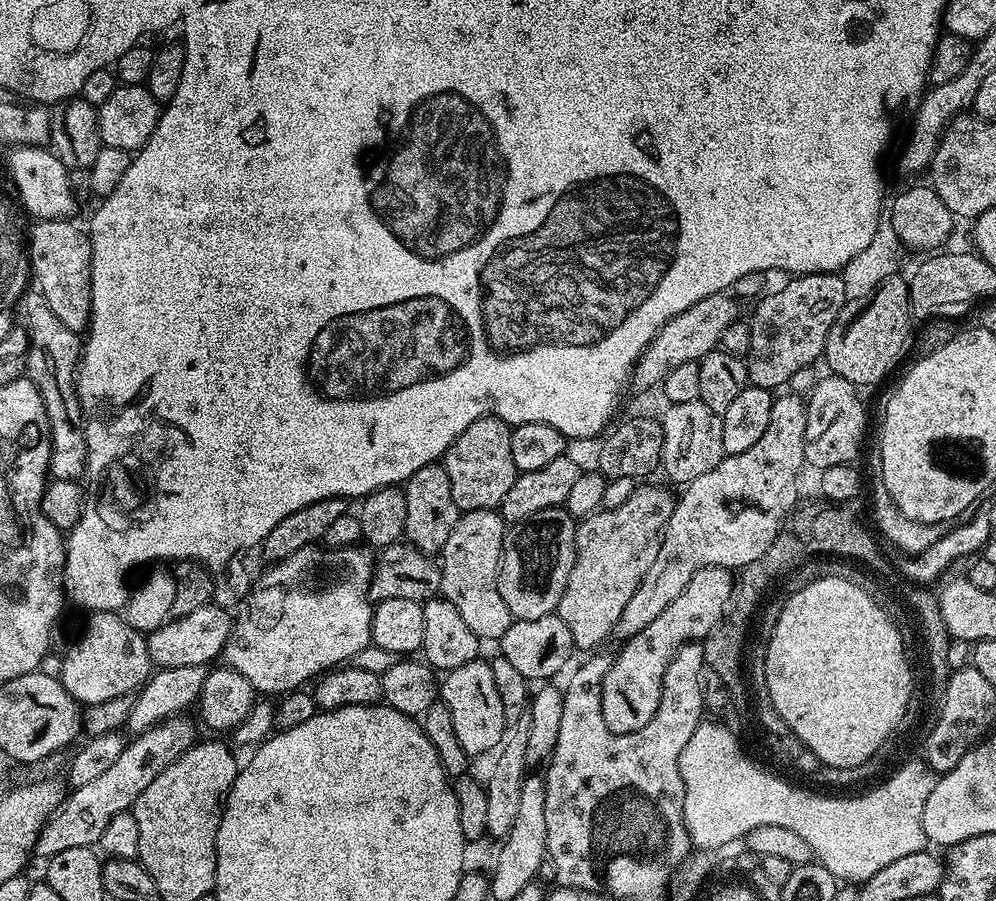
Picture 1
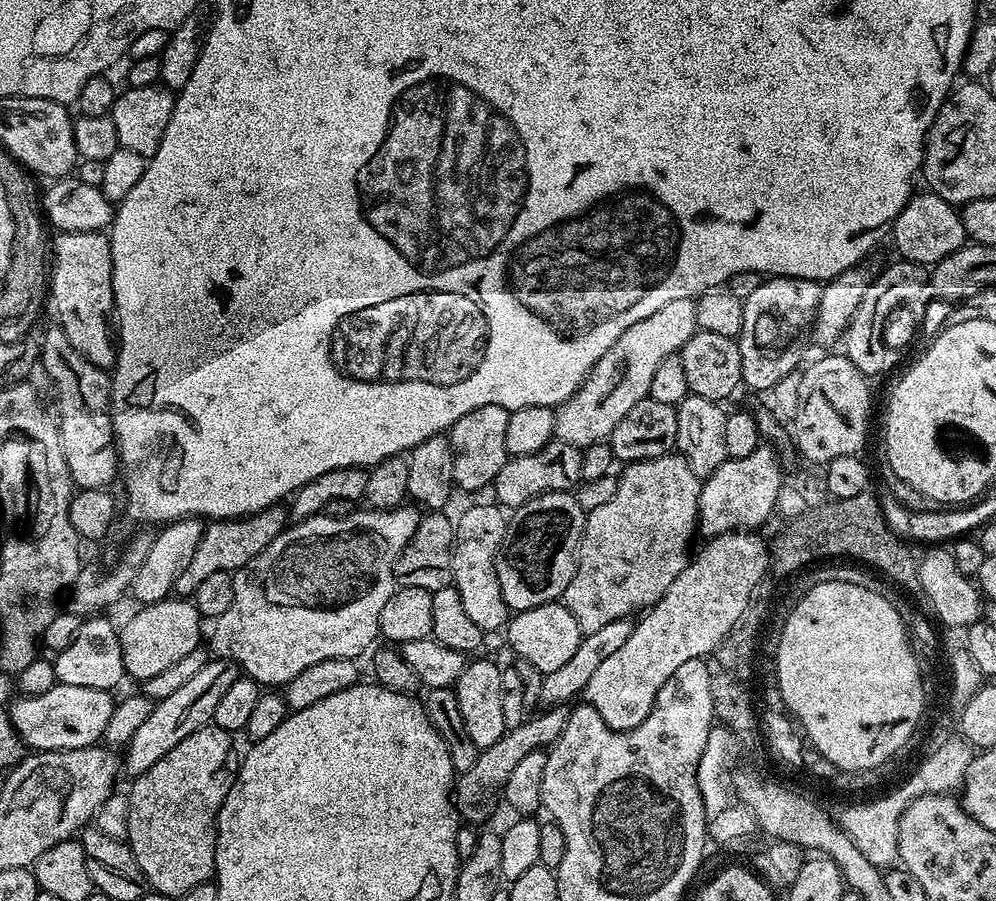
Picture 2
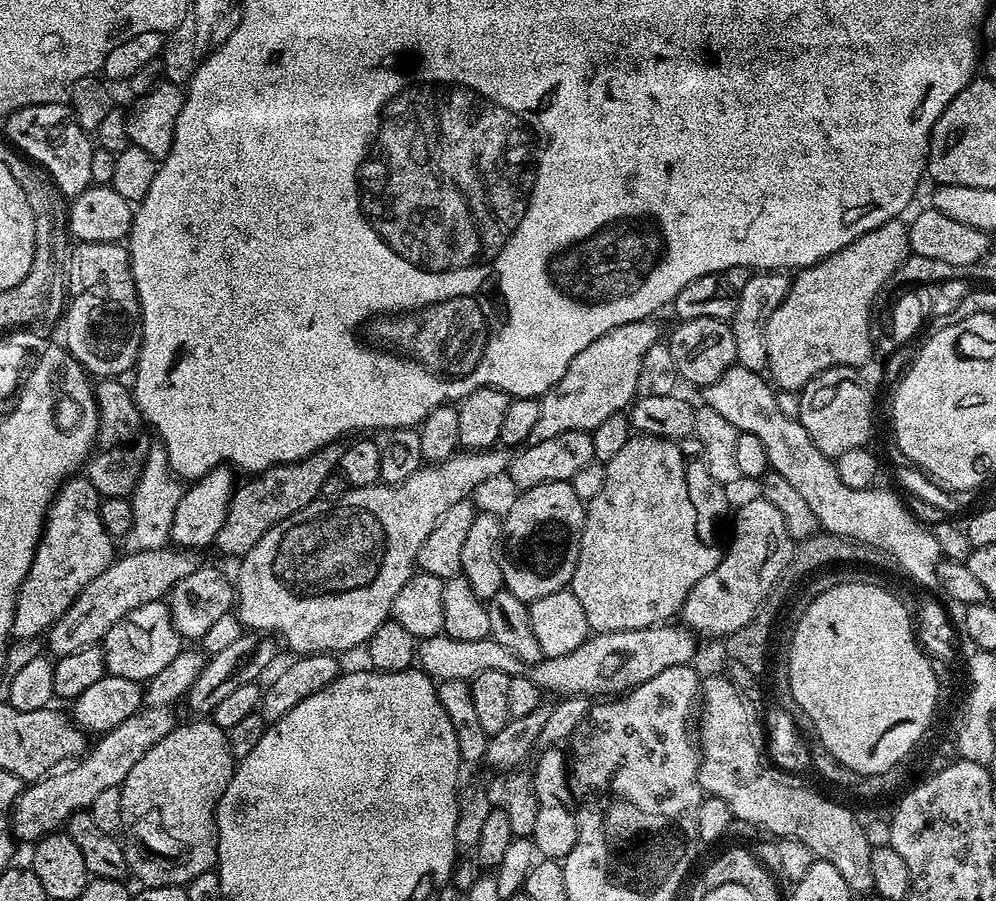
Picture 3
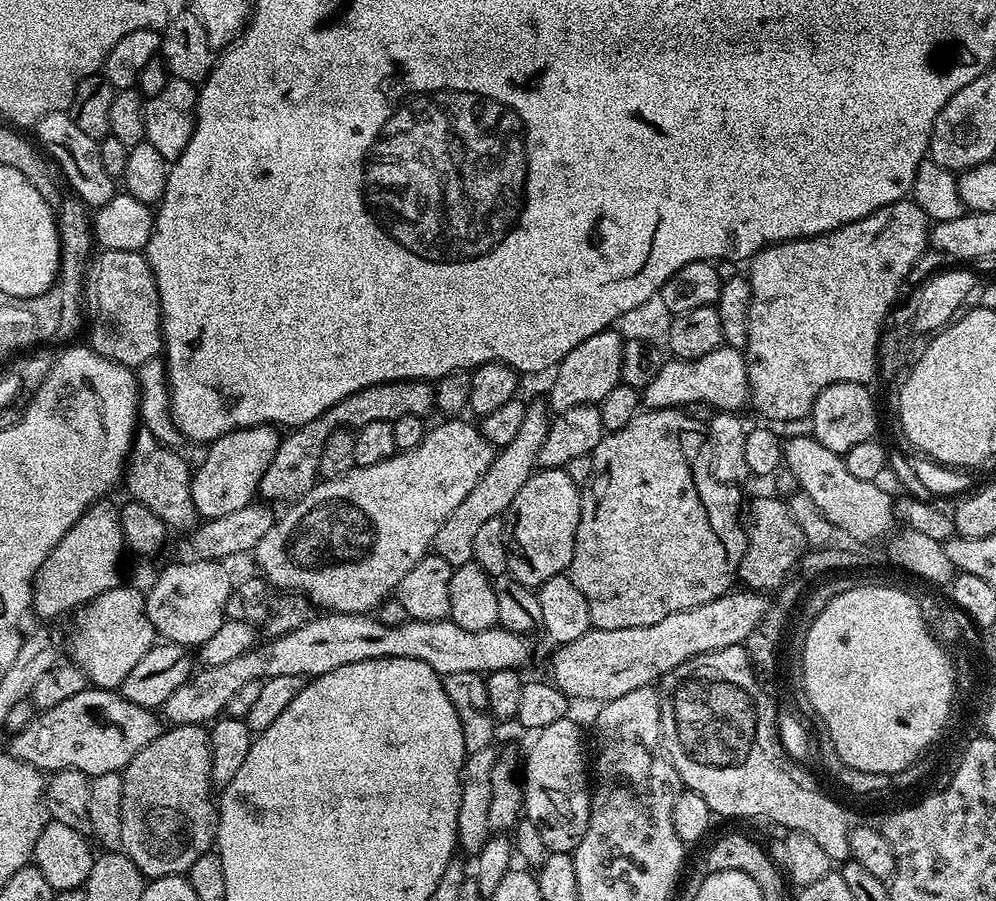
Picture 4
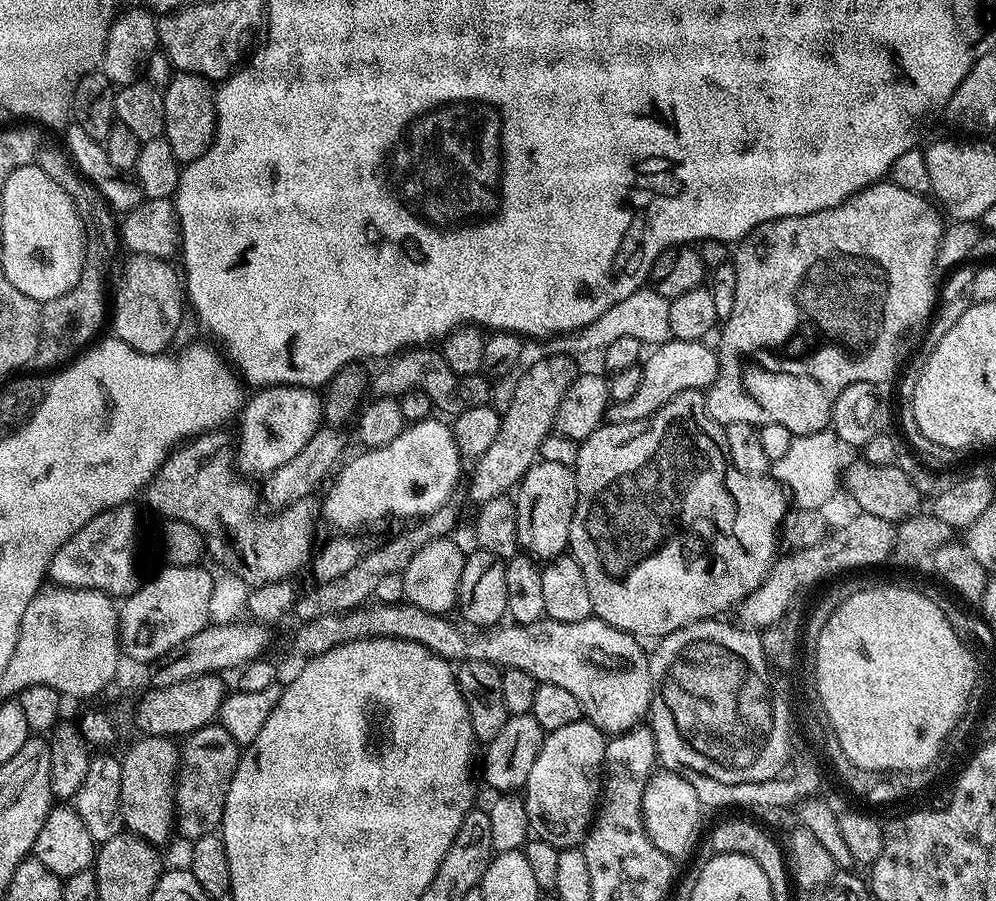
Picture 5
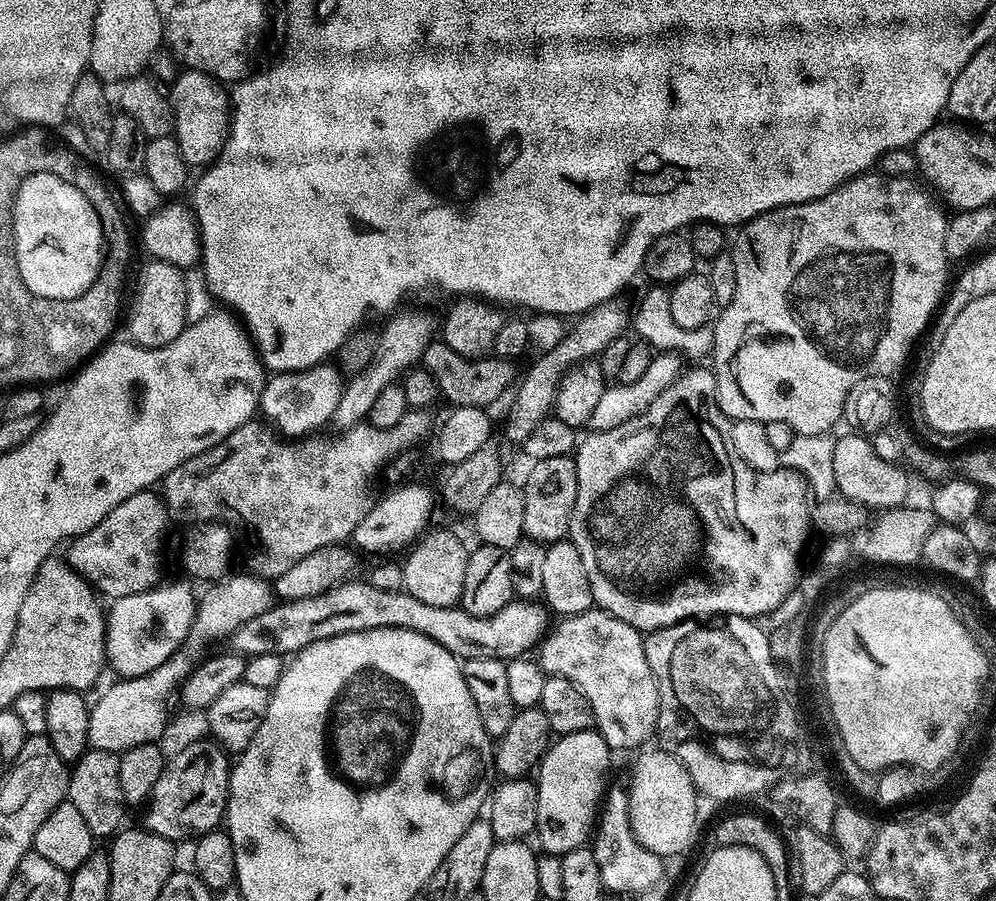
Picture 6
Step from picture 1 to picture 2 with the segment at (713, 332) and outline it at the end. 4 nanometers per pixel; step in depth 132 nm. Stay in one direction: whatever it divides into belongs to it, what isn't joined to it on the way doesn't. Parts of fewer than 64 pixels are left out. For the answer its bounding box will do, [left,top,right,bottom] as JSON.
[555,298,697,450]

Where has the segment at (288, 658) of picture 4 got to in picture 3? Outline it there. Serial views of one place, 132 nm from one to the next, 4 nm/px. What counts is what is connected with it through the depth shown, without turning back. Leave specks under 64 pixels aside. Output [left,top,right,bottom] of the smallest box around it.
[10,707,178,841]

